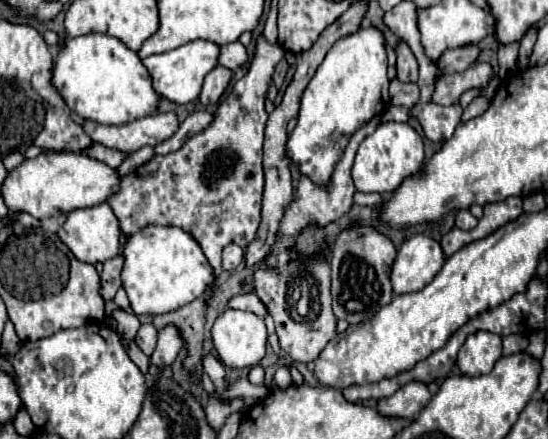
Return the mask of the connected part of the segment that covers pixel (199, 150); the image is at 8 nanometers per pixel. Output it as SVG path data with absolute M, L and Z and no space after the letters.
M261 35L257 39L255 59L249 67L249 73L239 79L231 91L231 95L219 105L215 111L215 121L195 137L187 139L185 145L169 155L155 155L149 163L141 165L133 173L121 179L121 187L117 193L109 197L109 205L113 207L121 231L125 237L141 231L149 225L173 225L191 233L195 241L201 245L205 257L211 261L215 275L221 273L221 249L229 243L237 243L243 249L255 239L259 219L261 219L261 195L263 195L263 129L267 121L265 111L265 95L273 75L275 65L281 61L283 49L279 45L271 45Z

